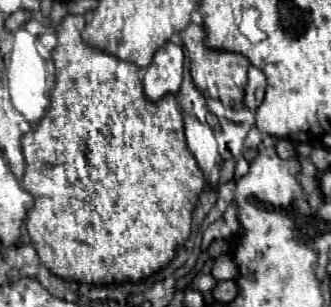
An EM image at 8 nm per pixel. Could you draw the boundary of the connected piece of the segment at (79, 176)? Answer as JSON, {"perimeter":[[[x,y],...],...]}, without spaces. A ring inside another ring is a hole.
{"perimeter":[[[67,16],[59,28],[57,28],[57,46],[53,50],[53,62],[55,62],[55,88],[51,94],[51,106],[47,114],[41,118],[35,130],[25,134],[21,138],[23,150],[25,150],[25,176],[21,180],[21,186],[33,196],[35,204],[27,212],[25,226],[27,234],[41,258],[41,262],[57,276],[65,280],[77,280],[77,282],[121,282],[121,278],[133,278],[133,282],[157,272],[161,266],[165,266],[175,256],[175,248],[183,244],[191,232],[191,212],[195,208],[197,198],[203,192],[205,176],[199,168],[195,156],[189,152],[185,134],[183,134],[183,118],[181,108],[175,102],[175,96],[163,96],[159,102],[151,102],[143,92],[143,82],[139,78],[139,68],[133,62],[119,60],[117,56],[111,56],[107,52],[101,52],[87,42],[81,40],[81,32],[85,28],[85,16]]]}

